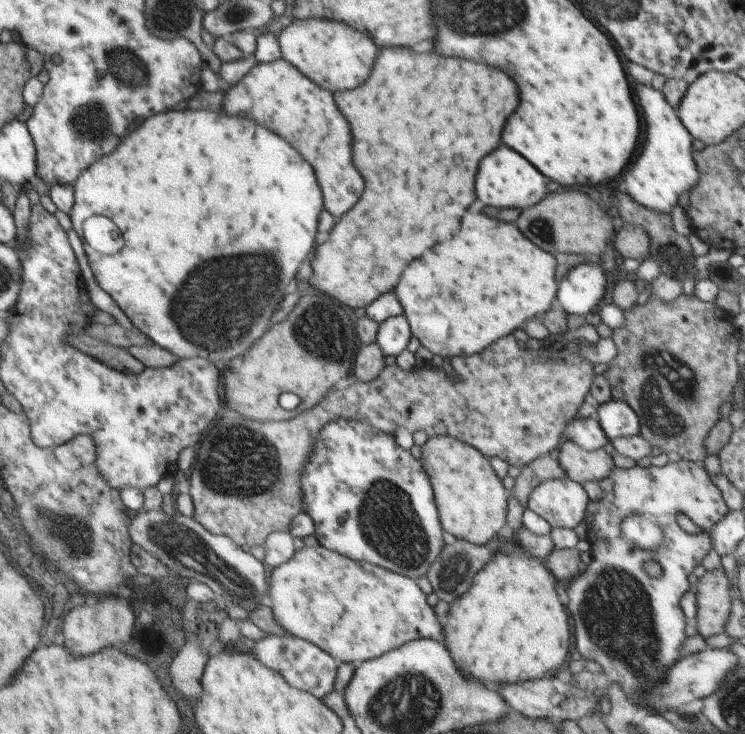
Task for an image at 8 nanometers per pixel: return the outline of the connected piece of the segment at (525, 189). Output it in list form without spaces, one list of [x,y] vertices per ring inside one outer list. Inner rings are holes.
[[[500,146],[480,162],[476,174],[476,196],[486,206],[522,210],[538,204],[547,195],[548,182],[549,180],[533,164],[530,164],[529,160],[515,150],[510,150],[508,146]]]

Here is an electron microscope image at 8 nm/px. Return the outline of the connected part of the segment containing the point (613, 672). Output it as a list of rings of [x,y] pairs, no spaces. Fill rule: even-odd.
[[[685,458],[681,459],[679,462],[669,461],[669,463],[663,467],[656,467],[655,465],[641,467],[635,465],[632,468],[620,468],[614,466],[612,472],[610,472],[610,476],[604,478],[604,480],[600,480],[598,485],[603,492],[603,498],[598,501],[589,500],[588,508],[586,508],[586,511],[594,516],[594,519],[591,522],[586,519],[589,526],[588,539],[591,548],[591,562],[582,574],[574,576],[574,578],[569,581],[570,584],[566,589],[568,604],[565,607],[570,610],[570,616],[572,616],[572,620],[574,620],[575,650],[580,652],[581,656],[587,660],[598,662],[602,667],[603,672],[608,676],[608,679],[611,682],[616,682],[616,684],[620,685],[620,688],[624,691],[628,700],[631,700],[633,703],[636,702],[638,706],[642,706],[642,704],[646,702],[646,692],[652,690],[654,686],[658,686],[658,684],[666,678],[668,668],[670,668],[672,664],[676,664],[676,662],[682,658],[682,644],[684,644],[684,640],[686,640],[687,637],[686,624],[688,622],[684,617],[680,599],[692,586],[688,581],[688,576],[690,576],[693,571],[701,571],[702,560],[704,560],[704,556],[706,556],[708,551],[712,548],[712,540],[710,540],[710,536],[708,536],[708,530],[710,530],[714,524],[718,524],[718,522],[726,516],[729,508],[726,506],[726,502],[724,502],[724,498],[722,498],[722,494],[720,490],[718,490],[718,487],[710,480],[709,474],[705,471],[703,463],[687,461]],[[679,513],[683,513],[694,522],[694,528],[690,528],[690,532],[686,532],[686,528],[682,528],[682,524],[678,524]],[[624,516],[646,516],[648,520],[653,521],[654,524],[658,524],[658,528],[662,528],[662,548],[658,548],[657,551],[651,551],[640,550],[640,548],[632,546],[632,544],[622,536],[622,520]],[[644,560],[658,560],[658,562],[662,564],[662,568],[664,568],[664,574],[658,576],[658,578],[650,578],[650,576],[646,576],[644,570],[642,570]]]

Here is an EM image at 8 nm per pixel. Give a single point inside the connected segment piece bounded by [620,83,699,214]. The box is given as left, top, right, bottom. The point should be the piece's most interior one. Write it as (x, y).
(665, 169)

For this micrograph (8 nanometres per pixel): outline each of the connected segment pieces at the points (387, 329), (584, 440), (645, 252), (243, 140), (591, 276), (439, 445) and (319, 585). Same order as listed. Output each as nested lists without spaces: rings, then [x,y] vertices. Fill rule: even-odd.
[[[392,316],[379,324],[376,344],[384,356],[400,355],[410,344],[411,330],[405,316]]]
[[[576,417],[574,420],[570,420],[564,428],[563,435],[572,442],[576,442],[580,448],[588,451],[604,448],[608,442],[611,442],[608,436],[604,434],[597,417]]]
[[[625,223],[615,233],[614,246],[620,260],[634,258],[642,263],[649,258],[650,236],[644,228]]]
[[[168,109],[160,114],[150,116],[150,120],[144,120],[134,132],[130,132],[130,136],[126,140],[122,140],[122,144],[118,144],[118,148],[114,148],[114,152],[110,156],[104,156],[102,160],[98,160],[90,168],[86,168],[73,187],[76,189],[74,204],[69,212],[72,230],[78,236],[82,236],[83,220],[88,220],[92,216],[106,216],[118,226],[122,240],[124,240],[124,246],[114,256],[102,254],[102,252],[91,249],[87,244],[84,248],[84,252],[87,252],[86,260],[90,264],[90,270],[102,290],[114,298],[120,310],[126,313],[133,326],[143,332],[144,336],[153,340],[156,345],[168,349],[178,359],[198,357],[214,362],[222,362],[223,358],[231,359],[233,362],[238,361],[270,328],[270,318],[282,300],[282,296],[278,296],[278,290],[282,294],[286,294],[296,286],[296,272],[298,272],[302,260],[306,258],[306,254],[310,254],[314,248],[314,238],[316,238],[318,230],[318,216],[322,212],[322,204],[324,204],[322,190],[316,182],[316,174],[314,174],[312,166],[282,136],[274,134],[272,130],[260,126],[258,122],[249,118],[242,118],[242,116],[236,118],[236,116],[226,116],[222,112],[208,112],[208,110],[174,112],[174,110]],[[266,256],[272,256],[276,260],[276,264],[282,270],[280,272],[282,278],[278,278],[278,268],[272,262],[272,258],[266,258]]]
[[[598,258],[587,259],[558,280],[556,299],[567,314],[585,316],[604,298],[606,275]]]
[[[448,435],[429,437],[419,459],[430,478],[442,528],[456,539],[484,545],[506,531],[511,491],[504,487],[492,466],[478,449]]]
[[[320,544],[303,546],[290,560],[273,568],[269,587],[273,617],[280,628],[315,644],[340,663],[358,665],[418,639],[432,638],[443,643],[444,632],[441,632],[436,613],[428,604],[427,594],[422,592],[415,580],[368,562],[350,560]]]

